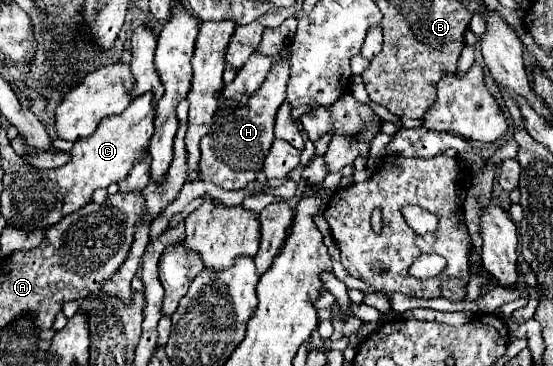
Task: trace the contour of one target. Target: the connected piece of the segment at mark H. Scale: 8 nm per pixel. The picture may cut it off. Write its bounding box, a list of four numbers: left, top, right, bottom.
[200,56,290,190]

